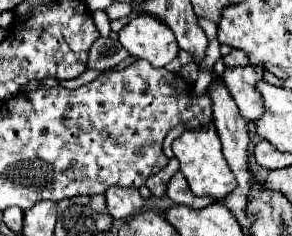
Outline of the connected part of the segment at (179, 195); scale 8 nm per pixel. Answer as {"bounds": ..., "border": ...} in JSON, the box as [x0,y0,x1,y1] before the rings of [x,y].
{"bounds":[167,173,215,209],"border":[[[175,173],[173,175],[173,179],[167,185],[167,197],[173,203],[181,203],[181,205],[187,205],[191,209],[203,209],[211,201],[215,201],[211,197],[197,197],[197,195],[193,195],[191,189],[187,187],[187,181],[183,179],[183,173]]]}

